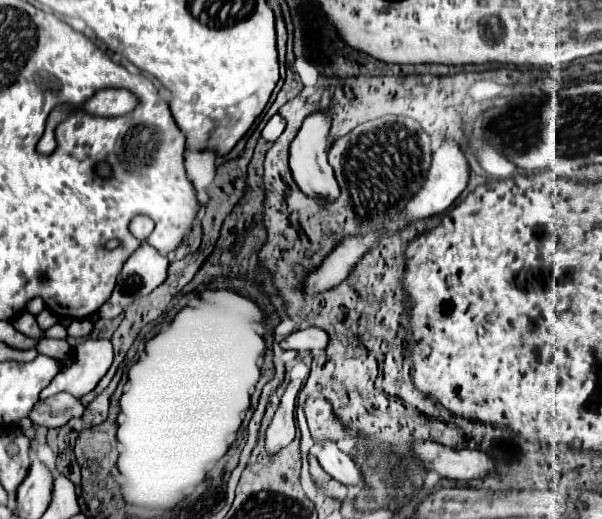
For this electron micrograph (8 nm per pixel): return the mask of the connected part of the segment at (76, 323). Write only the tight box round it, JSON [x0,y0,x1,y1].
[69,319,93,337]

